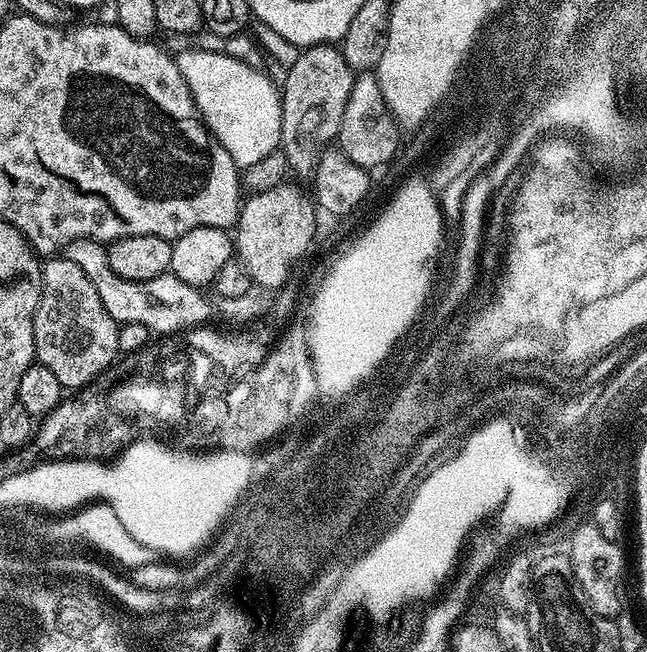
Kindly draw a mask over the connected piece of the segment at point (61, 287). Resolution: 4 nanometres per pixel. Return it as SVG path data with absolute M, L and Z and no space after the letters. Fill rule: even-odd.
M48 258L44 269L38 272L40 278L40 301L34 314L34 346L36 360L46 366L58 378L58 382L66 390L72 388L88 388L97 376L117 363L120 347L118 346L118 330L120 325L110 314L106 314L106 306L102 306L102 298L98 298L98 290L90 278L74 262L63 258Z

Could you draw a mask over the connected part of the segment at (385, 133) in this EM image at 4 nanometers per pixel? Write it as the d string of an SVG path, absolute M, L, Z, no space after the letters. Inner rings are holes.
M371 71L359 73L353 79L350 98L346 102L346 110L342 114L342 126L338 137L338 146L358 166L375 170L384 164L396 152L400 144L398 121L384 101L380 84Z

